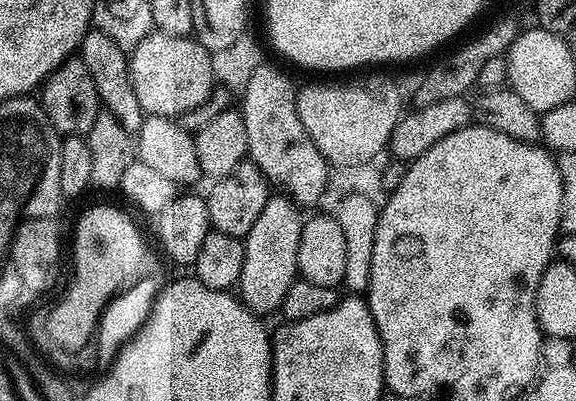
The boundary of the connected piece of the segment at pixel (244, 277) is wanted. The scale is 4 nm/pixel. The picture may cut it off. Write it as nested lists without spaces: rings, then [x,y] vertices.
[[[272,193],[266,201],[266,209],[262,209],[250,233],[243,237],[244,256],[238,298],[261,317],[268,317],[271,311],[279,312],[283,308],[286,293],[290,293],[290,285],[298,278],[298,241],[302,241],[304,220],[301,208],[293,199],[283,193]]]

